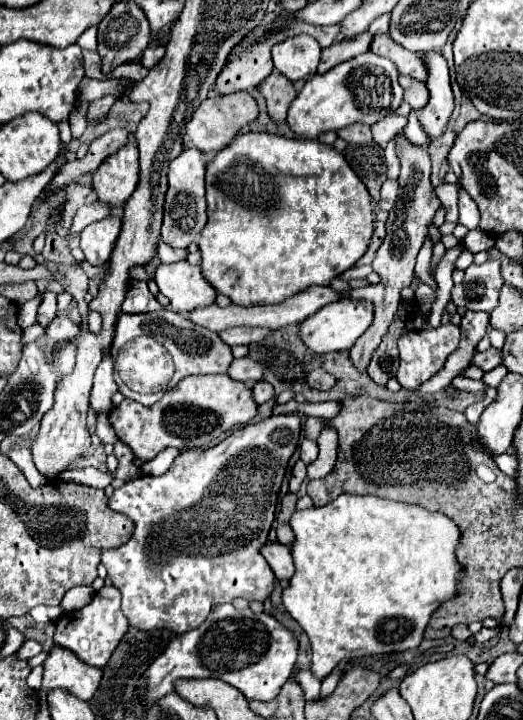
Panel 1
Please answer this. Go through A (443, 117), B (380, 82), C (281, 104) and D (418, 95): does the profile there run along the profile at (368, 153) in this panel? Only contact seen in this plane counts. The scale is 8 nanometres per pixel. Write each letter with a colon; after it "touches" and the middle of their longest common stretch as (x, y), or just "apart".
A: apart
B: apart
C: apart
D: apart

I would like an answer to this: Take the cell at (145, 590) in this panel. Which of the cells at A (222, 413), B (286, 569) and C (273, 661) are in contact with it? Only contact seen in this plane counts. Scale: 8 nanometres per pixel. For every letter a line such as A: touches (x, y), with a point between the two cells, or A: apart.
A: touches (219, 441)
B: touches (266, 560)
C: touches (194, 628)

